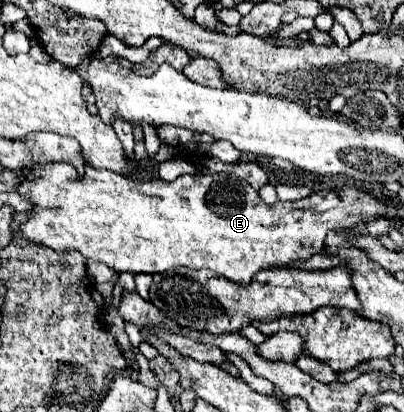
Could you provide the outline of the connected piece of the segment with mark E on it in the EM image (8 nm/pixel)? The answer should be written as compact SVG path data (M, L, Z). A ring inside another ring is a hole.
M48 163L46 167L32 167L26 171L26 179L18 187L18 193L34 203L28 221L20 227L20 231L34 243L48 245L54 251L80 251L84 257L104 261L116 271L164 273L174 267L210 269L240 287L246 287L262 269L274 269L280 265L288 267L294 261L308 261L312 255L322 253L328 231L342 231L356 227L358 223L386 217L386 205L382 201L352 185L312 193L298 201L276 201L274 205L266 205L258 191L234 173L180 175L176 181L166 183L160 179L130 179L90 165L86 165L84 175L76 175L74 167L66 163Z

